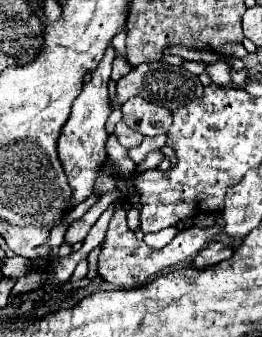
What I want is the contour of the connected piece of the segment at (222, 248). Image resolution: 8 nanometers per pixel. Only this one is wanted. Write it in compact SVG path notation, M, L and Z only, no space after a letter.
M214 241L214 243L210 243L206 249L202 249L202 251L194 257L192 267L194 267L194 269L206 269L206 267L216 265L216 263L220 263L220 261L224 261L224 259L230 259L230 257L232 257L232 247L226 247L226 245Z

